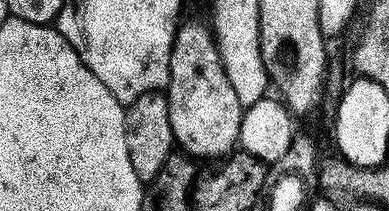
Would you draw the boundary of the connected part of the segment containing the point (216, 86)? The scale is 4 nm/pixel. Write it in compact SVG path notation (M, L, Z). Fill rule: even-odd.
M189 21L171 37L169 55L169 118L174 142L194 159L224 159L238 148L243 106L217 50L217 39L208 24Z

